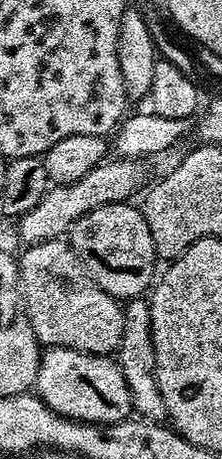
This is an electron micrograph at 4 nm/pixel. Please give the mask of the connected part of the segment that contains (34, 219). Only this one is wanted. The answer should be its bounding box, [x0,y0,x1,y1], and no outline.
[19,161,136,245]

